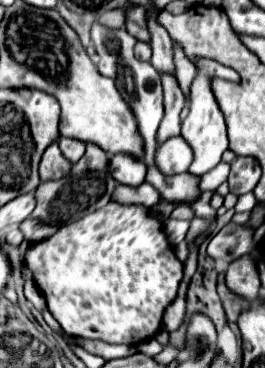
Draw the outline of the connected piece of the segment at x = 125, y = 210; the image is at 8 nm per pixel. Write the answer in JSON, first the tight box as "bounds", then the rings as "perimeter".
{"bounds":[24,200,182,346],"perimeter":[[[114,200],[76,222],[62,224],[50,238],[28,244],[24,264],[38,290],[44,294],[50,314],[60,322],[66,334],[110,344],[136,346],[152,338],[162,328],[162,314],[176,298],[182,280],[182,262],[170,248],[162,222],[142,204],[120,204]]]}

